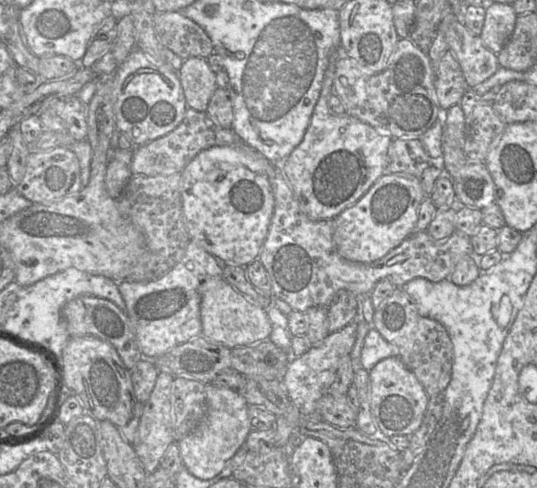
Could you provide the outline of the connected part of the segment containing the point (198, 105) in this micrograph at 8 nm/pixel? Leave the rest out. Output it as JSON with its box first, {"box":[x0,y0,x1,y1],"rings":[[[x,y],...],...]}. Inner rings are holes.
{"box":[177,57,217,112],"rings":[[[201,57],[188,58],[177,72],[187,106],[199,112],[206,111],[217,88],[216,73],[207,60]]]}

